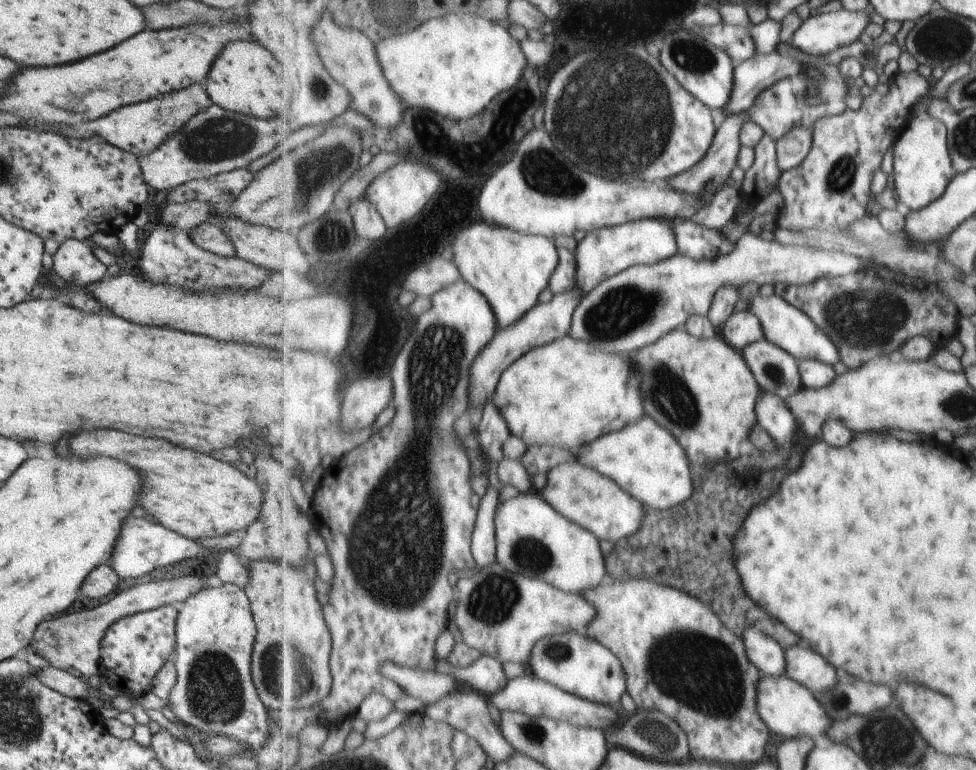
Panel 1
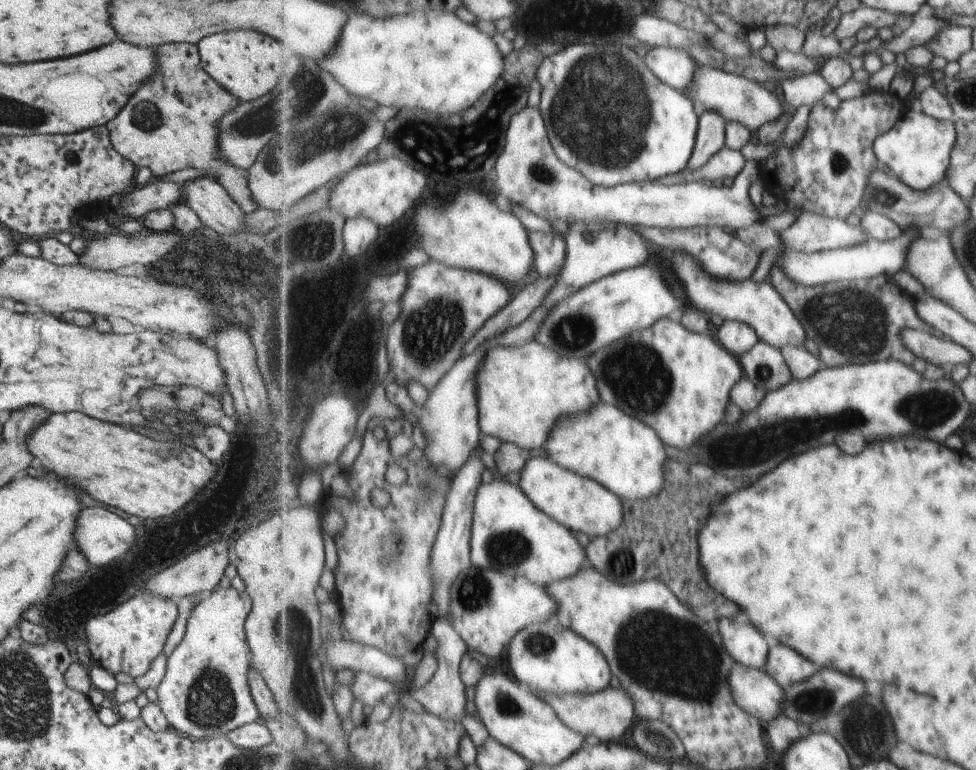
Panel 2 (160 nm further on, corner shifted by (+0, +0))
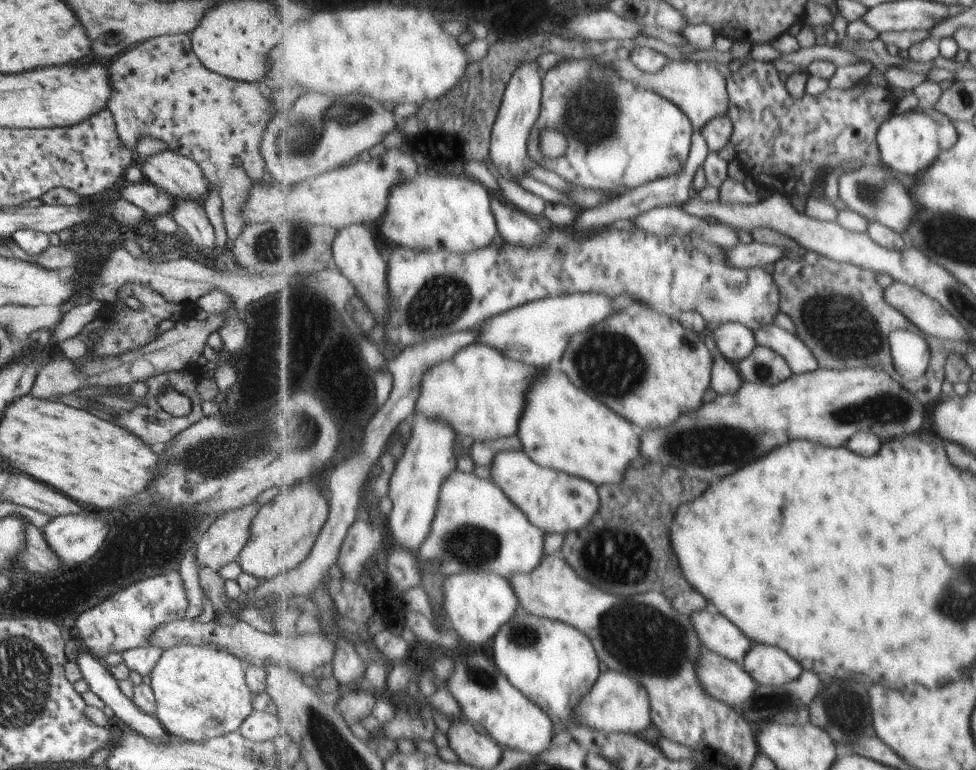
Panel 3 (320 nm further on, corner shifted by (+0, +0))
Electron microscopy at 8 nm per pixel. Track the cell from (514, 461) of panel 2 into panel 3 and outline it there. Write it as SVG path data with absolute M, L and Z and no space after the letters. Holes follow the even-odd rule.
M517 435L495 440L474 441L469 456L474 463L473 474L485 480L492 480L490 466L495 455L505 451L521 451L522 442Z

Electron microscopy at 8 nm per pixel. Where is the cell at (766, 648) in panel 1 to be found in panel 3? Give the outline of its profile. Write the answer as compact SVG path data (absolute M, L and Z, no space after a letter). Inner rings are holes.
M717 610L693 612L691 622L699 634L701 644L729 660L742 663L751 648L751 640Z

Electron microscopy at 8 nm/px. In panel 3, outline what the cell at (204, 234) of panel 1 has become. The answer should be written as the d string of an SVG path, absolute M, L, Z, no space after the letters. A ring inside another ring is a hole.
M145 179L122 186L118 196L140 208L150 218L154 218L155 214L170 214L174 203L168 194Z

